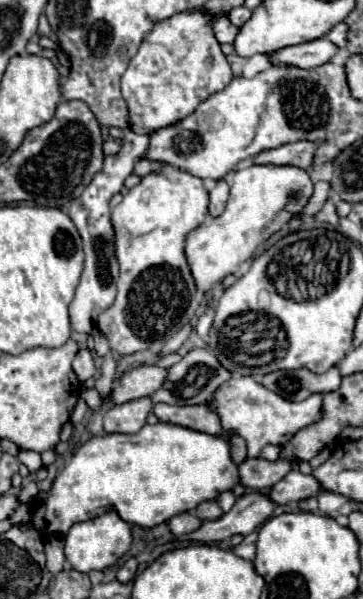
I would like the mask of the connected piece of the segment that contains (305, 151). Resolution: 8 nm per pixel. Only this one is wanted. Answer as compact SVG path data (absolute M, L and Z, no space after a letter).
M299 140L293 144L283 144L273 150L263 150L255 156L257 164L295 164L299 168L309 168L313 164L317 144L311 140Z

